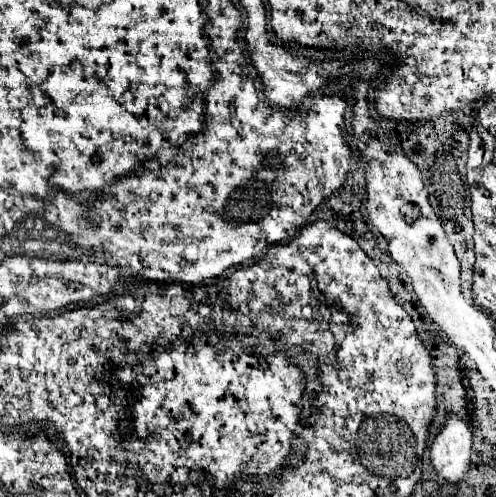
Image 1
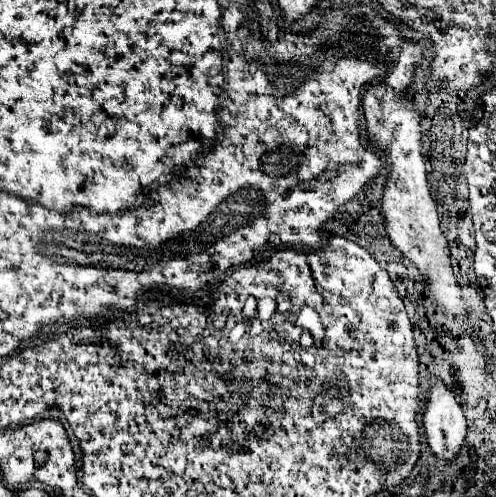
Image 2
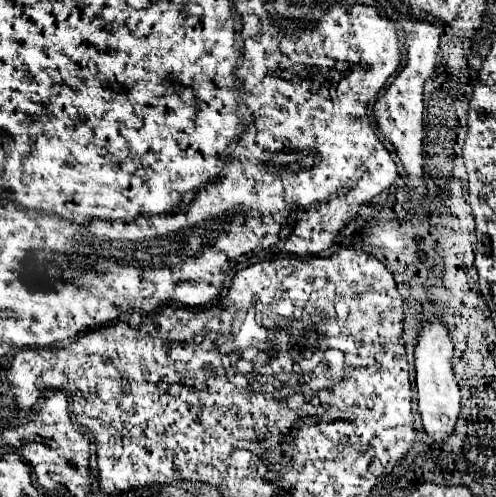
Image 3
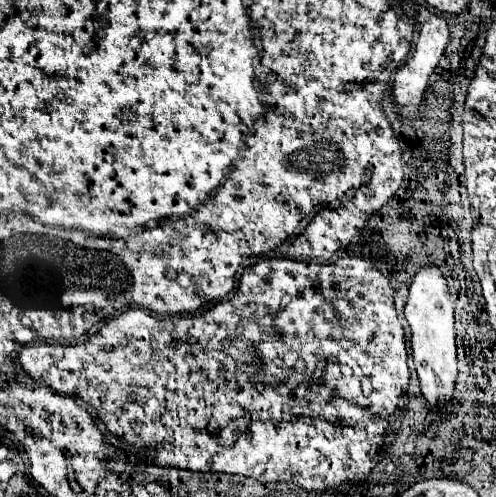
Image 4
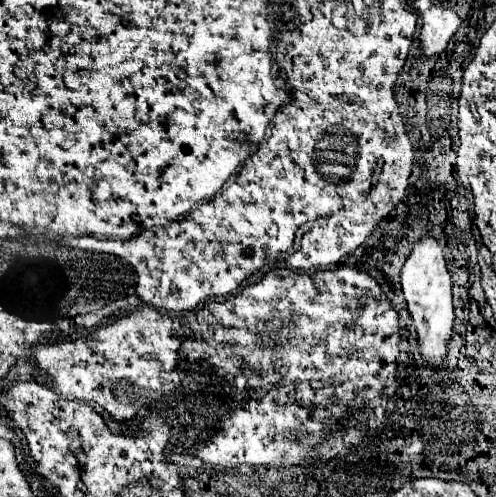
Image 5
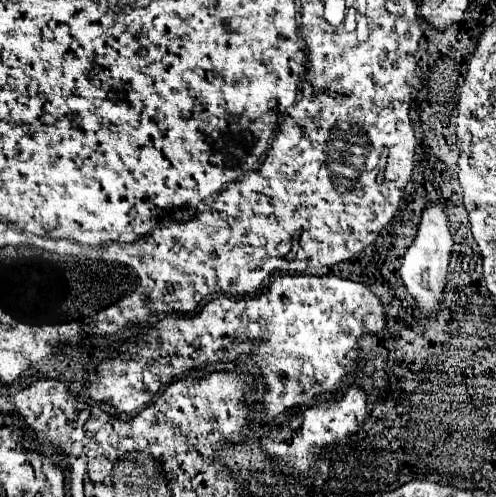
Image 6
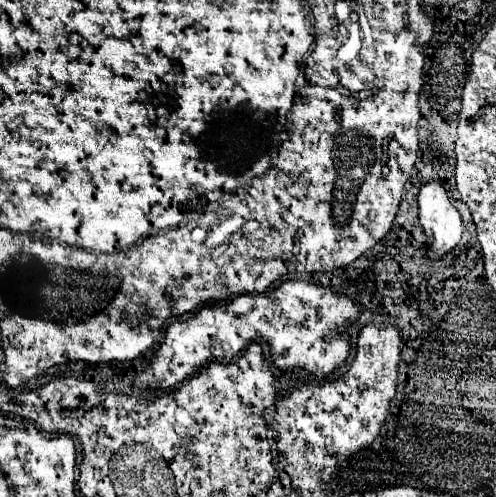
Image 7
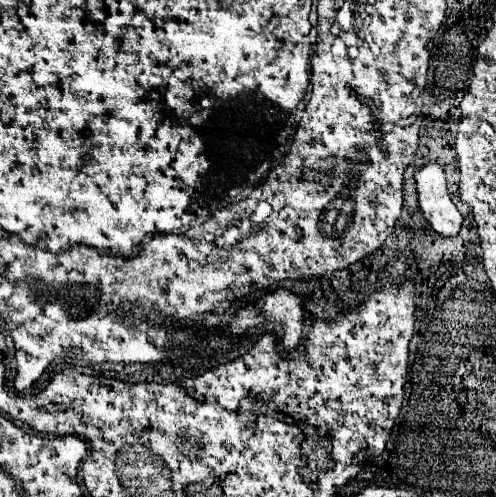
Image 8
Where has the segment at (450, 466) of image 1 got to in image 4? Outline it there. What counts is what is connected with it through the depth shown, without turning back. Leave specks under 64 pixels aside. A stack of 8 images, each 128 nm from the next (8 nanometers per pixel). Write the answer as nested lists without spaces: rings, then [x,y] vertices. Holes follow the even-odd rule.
[[[436,266],[420,268],[414,274],[408,304],[404,316],[410,324],[412,336],[412,356],[414,366],[420,378],[422,396],[428,402],[430,410],[440,410],[444,402],[454,400],[454,386],[456,386],[456,344],[454,344],[454,296],[446,290],[446,280]]]

